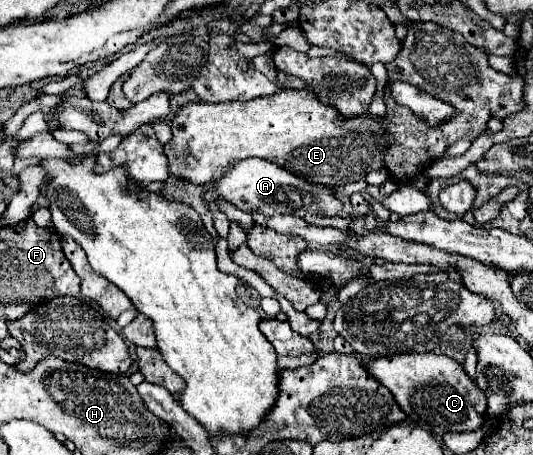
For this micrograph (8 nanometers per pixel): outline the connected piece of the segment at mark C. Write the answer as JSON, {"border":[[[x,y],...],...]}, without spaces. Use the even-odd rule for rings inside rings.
{"border":[[[398,354],[374,358],[366,364],[370,374],[394,394],[406,416],[434,436],[446,432],[472,432],[486,422],[486,396],[464,372],[462,364],[442,354]]]}

